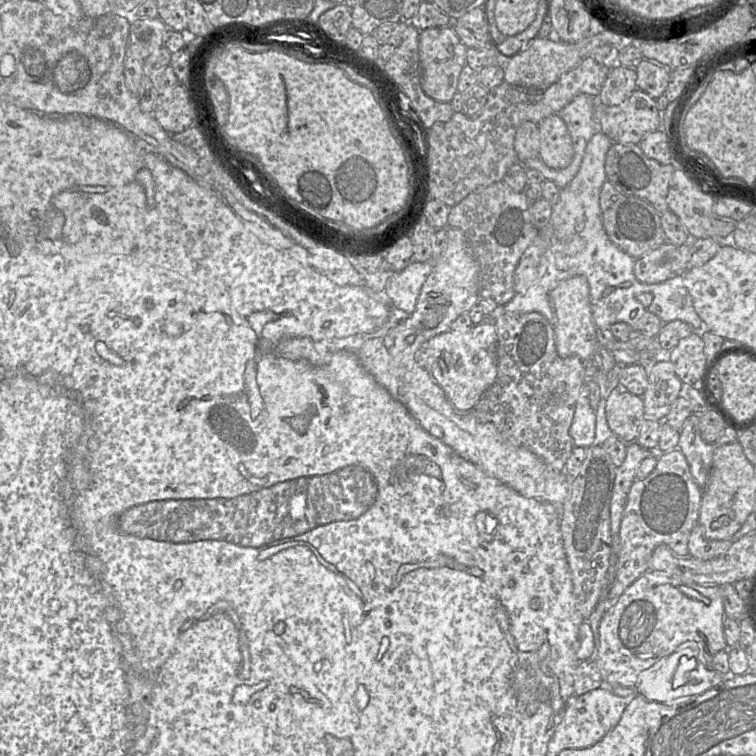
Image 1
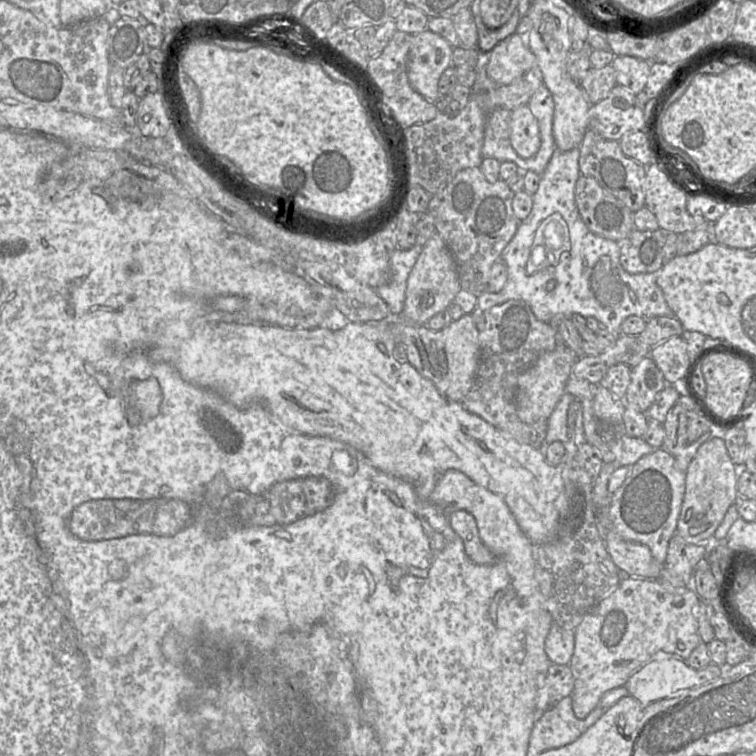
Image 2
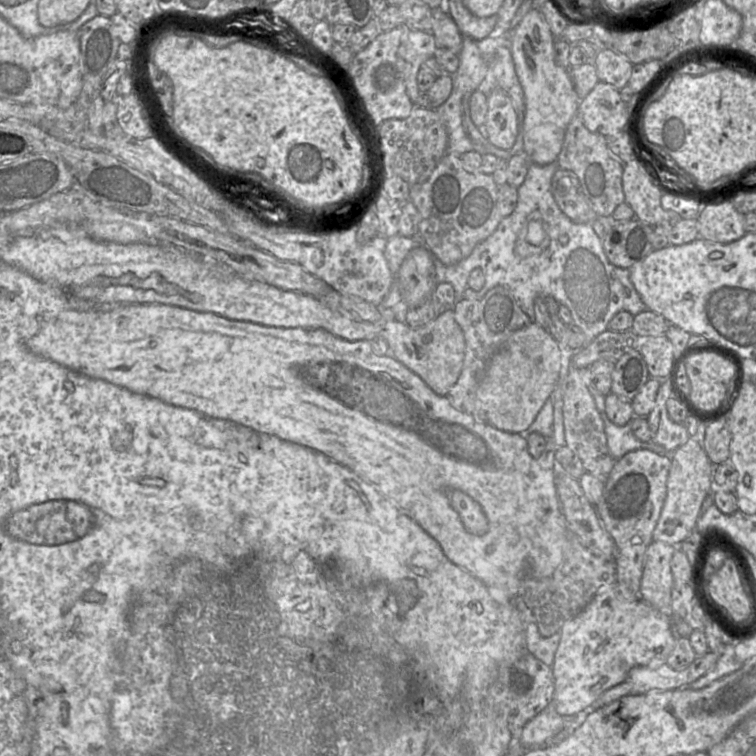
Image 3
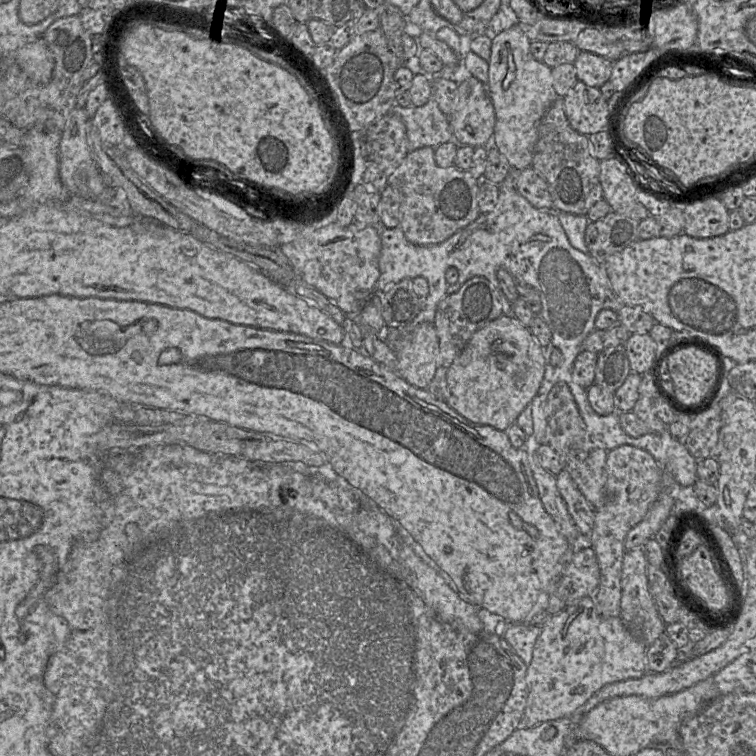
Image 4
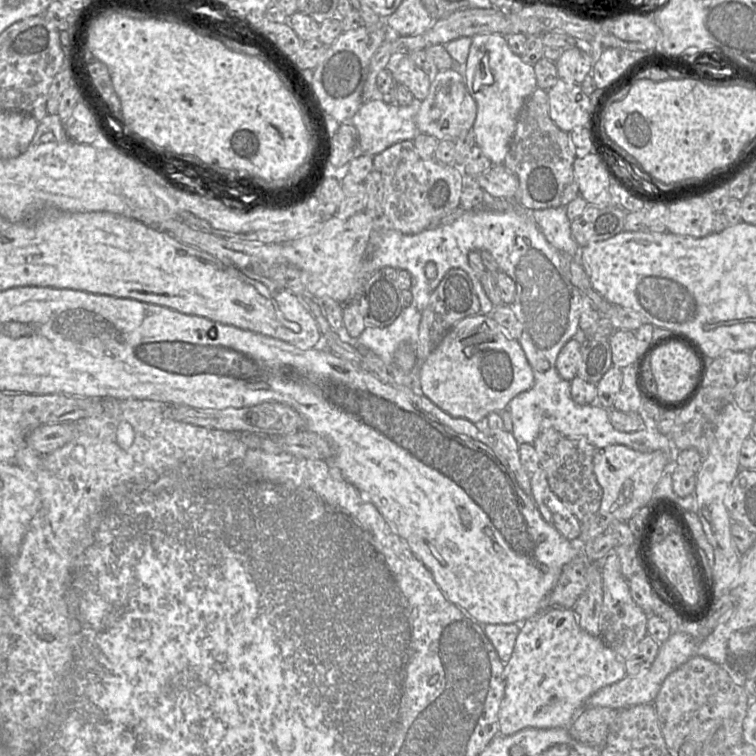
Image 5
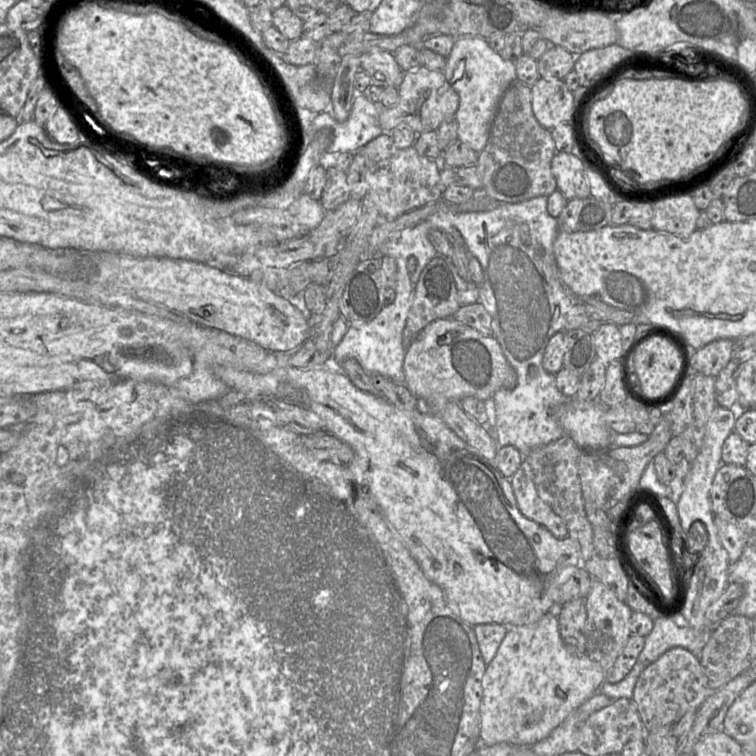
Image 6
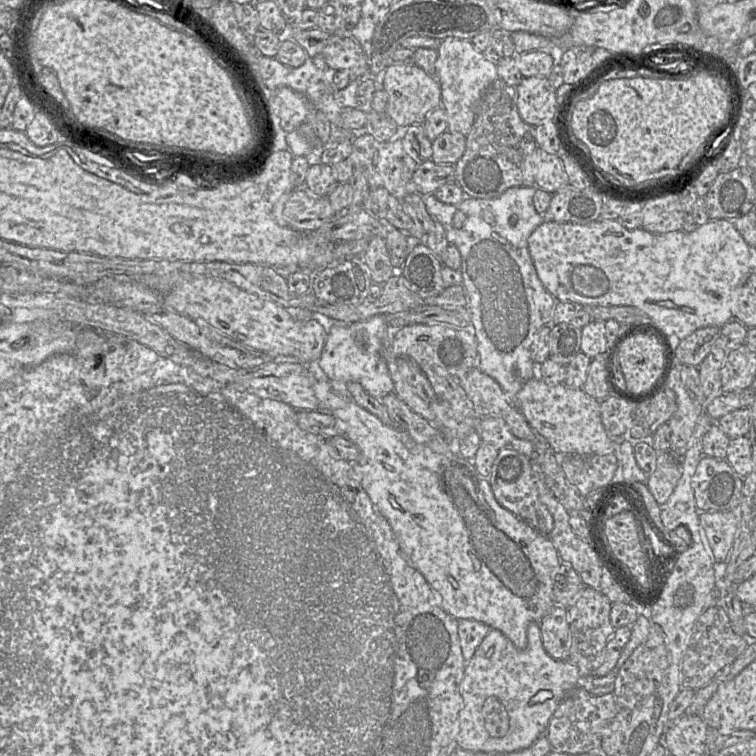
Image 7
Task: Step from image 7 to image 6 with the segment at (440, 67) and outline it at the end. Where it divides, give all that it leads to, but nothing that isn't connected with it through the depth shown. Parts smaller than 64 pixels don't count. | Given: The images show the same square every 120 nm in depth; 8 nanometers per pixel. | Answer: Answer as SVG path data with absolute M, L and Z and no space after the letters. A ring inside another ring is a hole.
M479 36L457 38L451 53L446 58L443 70L445 78L459 95L459 106L454 115L458 139L476 152L486 146L491 124L504 92L516 79L514 62L503 59Z

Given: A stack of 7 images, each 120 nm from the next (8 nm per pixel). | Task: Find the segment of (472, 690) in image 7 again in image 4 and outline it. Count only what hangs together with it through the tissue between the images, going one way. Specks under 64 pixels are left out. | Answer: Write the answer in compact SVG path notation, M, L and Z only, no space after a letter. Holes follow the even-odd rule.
M591 596L573 602L542 625L528 664L527 704L518 729L571 716L604 685L649 673L647 648L633 637L619 616L600 615Z

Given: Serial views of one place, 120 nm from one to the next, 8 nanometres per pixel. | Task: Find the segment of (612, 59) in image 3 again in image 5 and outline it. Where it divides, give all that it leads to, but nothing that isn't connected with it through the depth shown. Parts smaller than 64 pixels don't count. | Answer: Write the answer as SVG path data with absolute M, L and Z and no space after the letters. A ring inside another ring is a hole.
M569 48L563 51L555 64L560 79L581 84L592 71L593 58L579 48Z

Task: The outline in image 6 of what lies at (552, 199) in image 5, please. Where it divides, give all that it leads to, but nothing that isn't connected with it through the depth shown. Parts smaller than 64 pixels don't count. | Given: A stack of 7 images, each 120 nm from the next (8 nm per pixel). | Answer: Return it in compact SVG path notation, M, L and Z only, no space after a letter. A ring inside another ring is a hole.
M515 80L504 92L490 128L489 139L475 164L482 192L500 203L519 203L557 190L551 170L556 154L551 131L541 126L532 111L532 86Z

